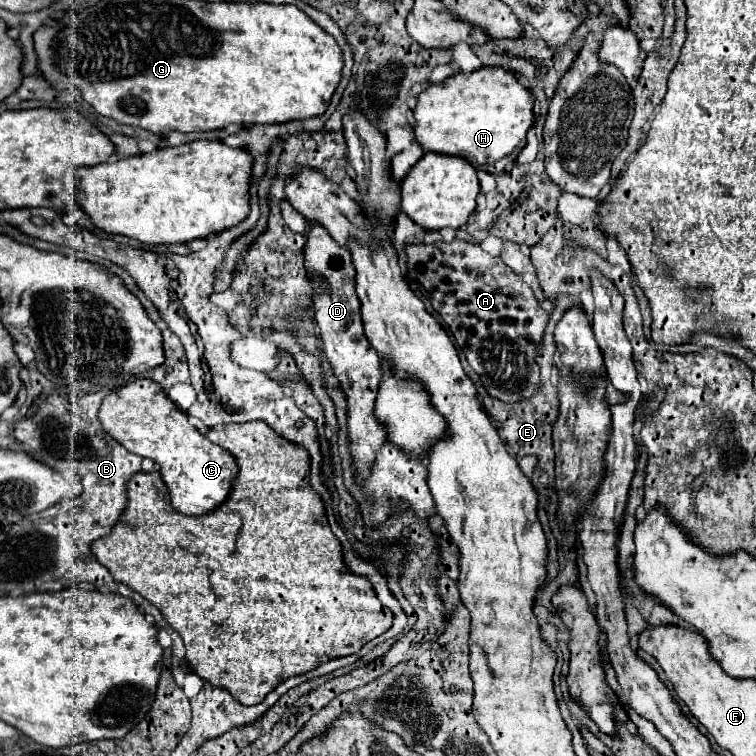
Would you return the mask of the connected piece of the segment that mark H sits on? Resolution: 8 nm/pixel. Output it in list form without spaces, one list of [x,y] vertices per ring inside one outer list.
[[[482,66],[470,74],[456,74],[420,92],[414,108],[414,134],[424,152],[476,160],[478,166],[502,158],[516,160],[532,126],[532,100],[510,70]]]

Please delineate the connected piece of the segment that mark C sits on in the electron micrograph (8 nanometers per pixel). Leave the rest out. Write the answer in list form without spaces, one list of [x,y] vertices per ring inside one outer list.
[[[140,378],[118,390],[112,390],[100,404],[98,420],[104,428],[104,432],[108,432],[114,440],[118,440],[128,452],[138,454],[142,458],[150,458],[160,466],[162,480],[166,482],[166,486],[170,490],[170,502],[176,512],[200,516],[200,514],[214,510],[228,496],[230,484],[238,474],[236,462],[230,458],[230,454],[224,448],[212,444],[192,424],[188,424],[188,416],[164,394],[160,384]]]

